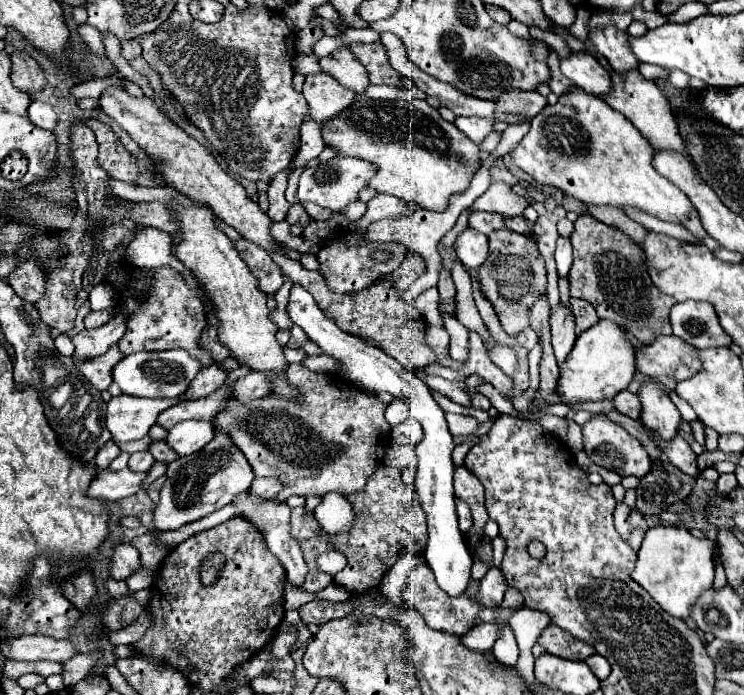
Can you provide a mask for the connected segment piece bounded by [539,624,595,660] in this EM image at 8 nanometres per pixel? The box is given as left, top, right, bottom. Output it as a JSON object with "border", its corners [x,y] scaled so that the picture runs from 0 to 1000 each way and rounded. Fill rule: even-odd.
{"border":[[[738,898],[730,906],[730,912],[724,918],[724,927],[730,927],[730,932],[738,941],[751,944],[751,947],[759,947],[759,950],[786,950],[794,941],[800,941],[797,929],[792,929],[789,924],[773,921],[765,909],[754,906],[746,898]]]}

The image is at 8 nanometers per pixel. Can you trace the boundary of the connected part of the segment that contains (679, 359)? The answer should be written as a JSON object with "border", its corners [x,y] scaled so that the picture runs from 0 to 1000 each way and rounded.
{"border":[[[888,483],[888,486],[880,486],[872,498],[856,501],[856,532],[862,538],[878,544],[880,550],[894,555],[897,561],[907,561],[907,555],[915,547],[929,544],[931,538],[937,538],[937,532],[942,532],[942,518],[940,518],[934,498],[921,495],[910,483]]]}

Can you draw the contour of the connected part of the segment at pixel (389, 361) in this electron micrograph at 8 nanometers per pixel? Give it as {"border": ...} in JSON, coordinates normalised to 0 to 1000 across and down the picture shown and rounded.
{"border":[[[402,409],[391,414],[391,426],[386,435],[386,452],[399,466],[407,472],[407,478],[434,504],[437,512],[445,512],[453,521],[453,538],[474,550],[491,564],[523,564],[528,570],[542,573],[552,584],[552,599],[566,607],[569,613],[569,633],[560,642],[560,659],[563,659],[563,679],[560,679],[560,711],[566,719],[566,728],[574,740],[574,760],[577,760],[577,774],[571,786],[571,806],[579,814],[587,840],[606,858],[617,858],[628,849],[630,843],[630,829],[633,829],[633,812],[636,803],[625,786],[622,768],[617,763],[617,748],[612,737],[612,708],[609,708],[609,659],[606,650],[612,645],[609,627],[603,624],[598,593],[593,584],[585,578],[579,561],[569,547],[563,547],[552,532],[544,532],[531,515],[517,509],[515,504],[496,498],[491,489],[461,478],[445,458],[440,458],[421,426]]]}

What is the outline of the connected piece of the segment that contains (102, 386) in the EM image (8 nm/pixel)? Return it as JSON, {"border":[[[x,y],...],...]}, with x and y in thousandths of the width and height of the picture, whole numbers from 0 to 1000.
{"border":[[[152,495],[136,515],[125,515],[120,521],[106,521],[106,515],[98,515],[103,532],[130,558],[130,561],[144,561],[149,553],[149,529],[163,518],[163,506],[157,495]]]}

